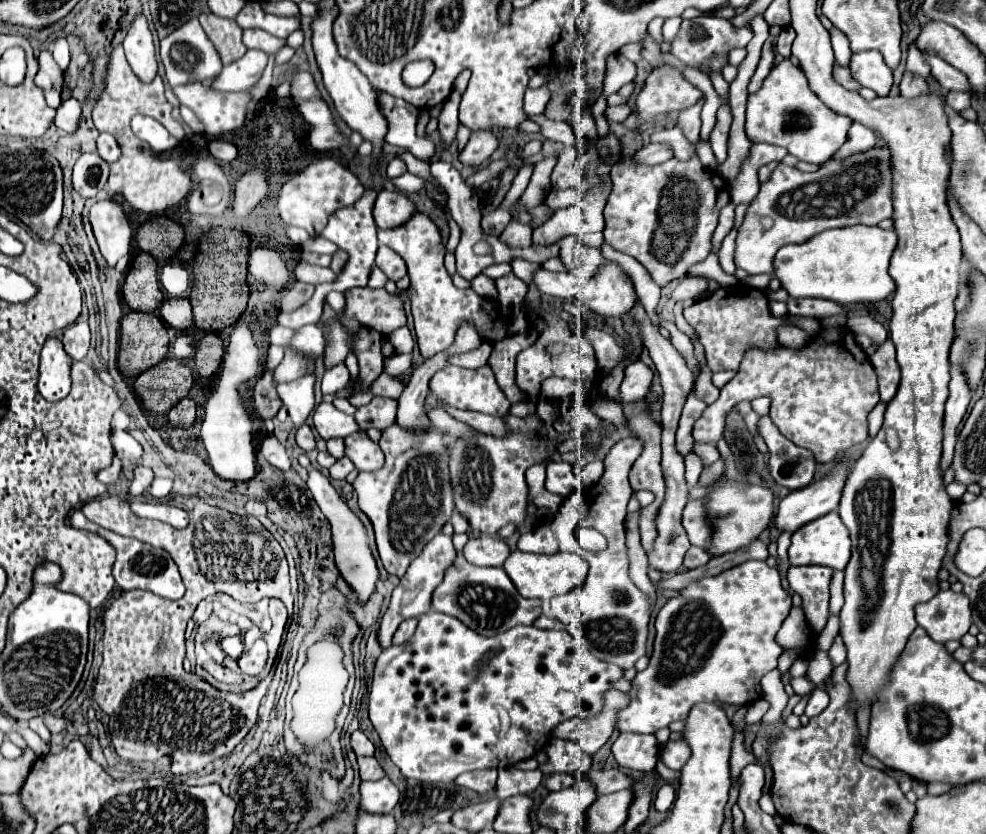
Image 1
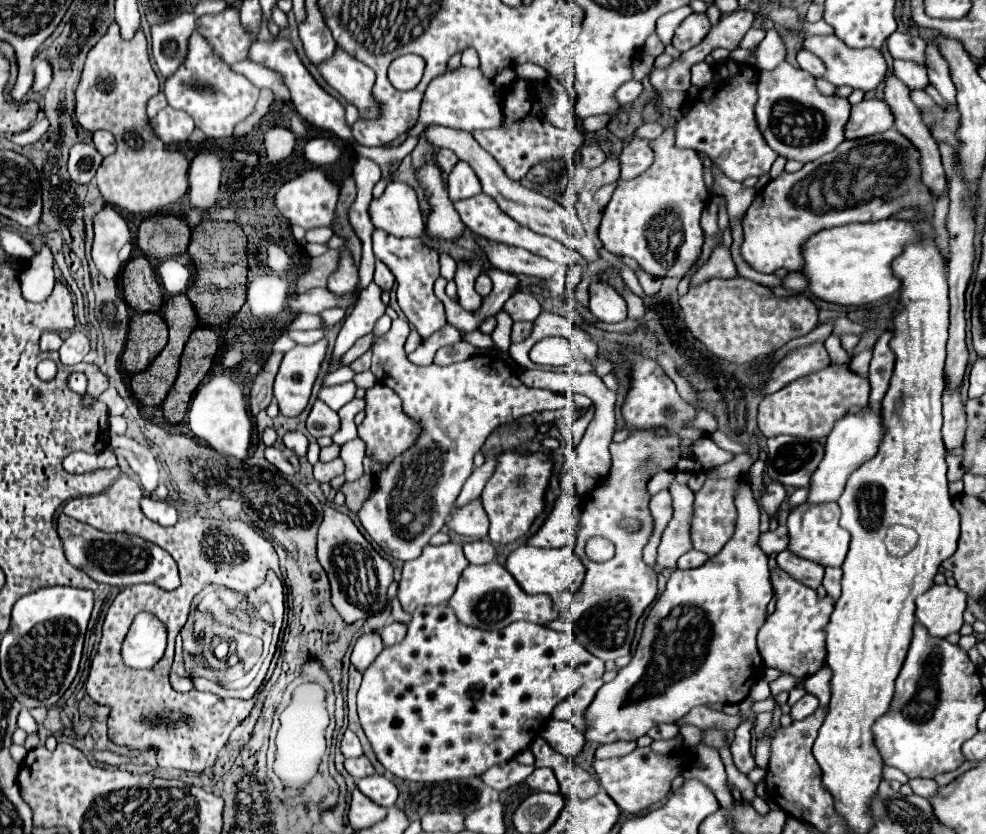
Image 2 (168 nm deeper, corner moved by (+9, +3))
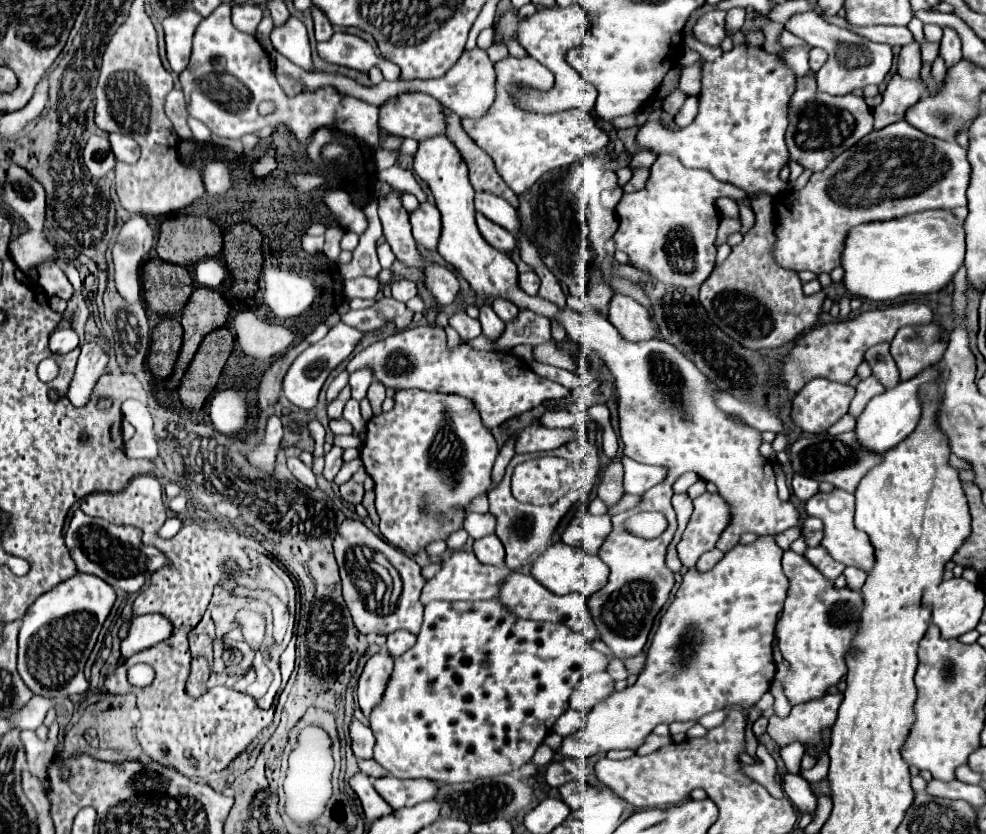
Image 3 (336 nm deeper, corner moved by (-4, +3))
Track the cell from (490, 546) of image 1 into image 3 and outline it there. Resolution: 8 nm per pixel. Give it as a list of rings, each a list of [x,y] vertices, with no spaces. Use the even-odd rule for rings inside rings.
[[[490,534],[490,536],[476,540],[474,554],[482,564],[494,564],[494,566],[504,564],[504,546],[496,534]]]

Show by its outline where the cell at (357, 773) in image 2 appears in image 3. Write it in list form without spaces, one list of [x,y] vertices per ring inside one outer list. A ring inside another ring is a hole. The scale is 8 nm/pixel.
[[[358,760],[358,766],[360,766],[360,770],[362,770],[368,778],[372,778],[372,780],[382,778],[382,776],[388,774],[388,770],[384,770],[380,764],[376,764],[376,760]]]

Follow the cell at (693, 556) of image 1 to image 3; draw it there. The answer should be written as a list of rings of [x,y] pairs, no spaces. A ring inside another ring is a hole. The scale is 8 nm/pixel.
[[[718,548],[708,550],[708,552],[704,552],[704,554],[700,556],[700,560],[698,560],[696,568],[698,568],[700,572],[708,572],[708,570],[718,562],[718,560],[722,560],[722,556],[724,556],[724,552],[720,552]]]

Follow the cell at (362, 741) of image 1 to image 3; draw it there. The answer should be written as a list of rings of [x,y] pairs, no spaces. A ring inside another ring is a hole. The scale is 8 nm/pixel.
[[[354,720],[350,726],[350,738],[352,738],[352,752],[356,758],[372,758],[374,734],[368,726]]]

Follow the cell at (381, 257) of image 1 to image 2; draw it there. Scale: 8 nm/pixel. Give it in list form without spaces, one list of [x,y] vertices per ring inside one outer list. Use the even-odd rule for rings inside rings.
[[[377,260],[377,266],[375,266],[375,284],[377,284],[383,292],[391,290],[393,284],[395,284],[395,278],[393,278],[391,270],[389,270],[383,262],[379,262],[379,260]]]

